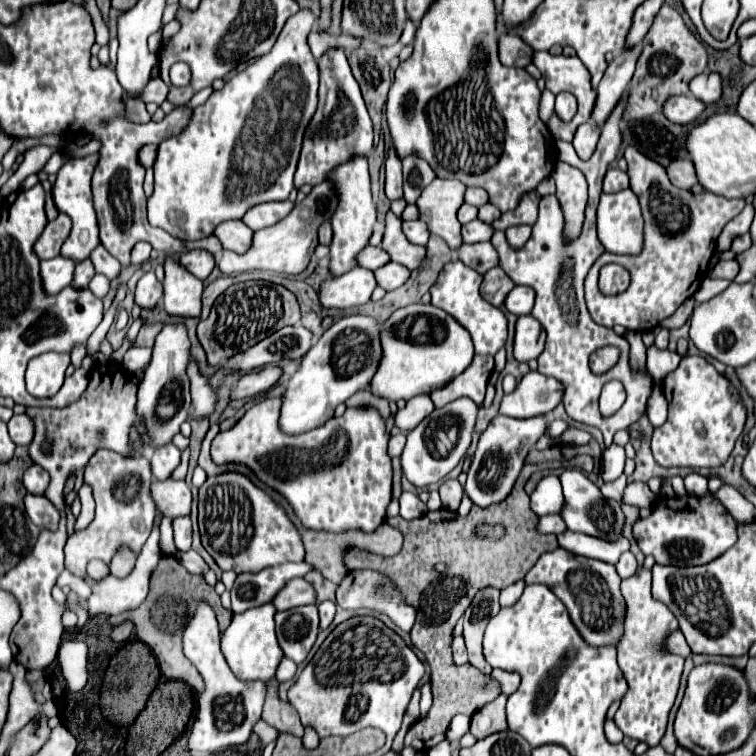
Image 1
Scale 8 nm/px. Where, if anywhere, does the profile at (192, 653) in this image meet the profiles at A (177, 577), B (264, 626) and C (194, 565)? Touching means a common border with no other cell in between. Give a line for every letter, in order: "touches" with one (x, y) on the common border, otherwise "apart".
A: touches (181, 638)
B: touches (230, 668)
C: apart

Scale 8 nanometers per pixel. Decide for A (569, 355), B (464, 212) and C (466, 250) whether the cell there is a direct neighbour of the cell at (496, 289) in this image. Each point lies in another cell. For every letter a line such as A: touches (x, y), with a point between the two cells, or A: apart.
A: touches (507, 275)
B: apart
C: touches (489, 269)

